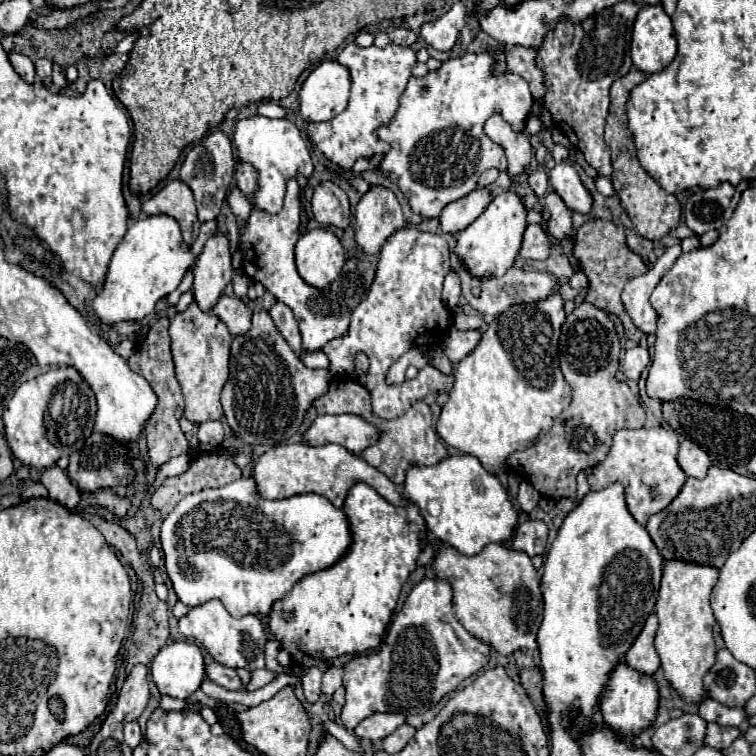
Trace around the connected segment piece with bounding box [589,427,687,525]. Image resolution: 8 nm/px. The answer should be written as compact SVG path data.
M651 427L651 429L623 429L615 433L613 447L605 461L601 461L595 473L589 477L591 489L603 489L615 481L625 485L627 507L631 515L645 525L647 519L661 509L665 509L681 491L687 475L677 463L679 435L669 427Z

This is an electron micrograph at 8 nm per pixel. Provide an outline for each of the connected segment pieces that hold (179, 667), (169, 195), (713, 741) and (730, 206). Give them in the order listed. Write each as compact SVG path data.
M187 639L167 643L151 663L151 677L163 695L187 699L205 677L201 647Z
M169 181L141 207L145 215L169 215L181 225L183 241L191 247L199 235L199 219L191 189L181 181Z
M709 723L703 745L723 751L723 749L727 749L739 735L743 735L743 733L741 733L739 729L735 729L735 727L719 727L719 725L715 725L715 723Z
M721 183L719 187L693 193L683 209L685 223L697 235L703 235L711 229L721 229L733 215L739 193L731 183Z

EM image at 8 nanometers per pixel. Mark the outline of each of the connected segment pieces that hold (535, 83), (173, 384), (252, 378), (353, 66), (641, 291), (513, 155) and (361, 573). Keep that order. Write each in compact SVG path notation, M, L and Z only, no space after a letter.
M509 47L507 49L507 71L523 77L529 83L531 95L535 99L533 115L541 115L541 101L547 91L545 73L537 67L537 49L525 49L525 47Z
M159 319L149 329L149 335L145 339L145 345L129 359L129 367L135 373L139 373L141 377L145 377L149 381L149 385L153 387L153 393L159 399L153 415L149 417L149 421L145 425L149 459L151 459L151 465L157 467L157 469L165 461L169 461L171 457L177 457L181 453L189 453L189 443L187 443L183 431L179 429L179 419L183 417L183 393L181 393L181 387L179 387L179 383L175 379L169 343L171 343L171 339L169 339L169 319Z
M263 309L253 313L253 327L247 337L233 339L229 371L221 405L229 427L245 445L275 447L289 441L299 431L313 401L323 397L331 385L331 373L327 369L307 369Z
M349 43L337 57L341 65L345 65L351 73L351 99L343 113L333 117L331 121L309 123L307 135L313 145L335 165L343 169L351 169L353 163L361 157L387 154L391 146L377 137L377 129L387 125L391 117L395 117L395 109L399 109L399 97L411 79L411 69L415 67L417 59L411 47L401 45L387 45L385 49L379 47L357 47Z
M681 245L669 247L645 275L629 279L629 283L623 289L623 295L621 295L623 305L625 305L627 313L631 315L633 323L645 335L655 335L655 329L657 329L657 313L651 307L649 297L651 297L653 289L657 287L657 283L661 281L661 277L665 275L665 271L671 269L671 265L677 261L677 257L681 253L683 253Z
M493 113L489 117L489 121L485 123L483 131L487 133L487 137L495 143L499 143L507 155L509 167L507 173L509 175L519 175L525 171L525 167L529 165L531 157L533 157L533 149L529 143L529 135L521 133L517 129L513 129L503 117L501 113Z
M355 483L349 489L343 511L349 519L351 533L353 533L353 545L347 551L347 555L339 559L333 567L303 577L291 589L291 593L273 607L269 615L269 629L277 637L277 641L281 641L283 649L291 653L293 663L305 665L305 667L317 667L323 671L329 667L329 659L333 657L339 657L345 653L361 655L381 645L385 629L397 605L401 587L411 575L411 571L415 571L417 557L427 537L427 525L423 521L421 509L415 503L409 501L409 505L397 507L389 503L387 499L383 499L367 483Z

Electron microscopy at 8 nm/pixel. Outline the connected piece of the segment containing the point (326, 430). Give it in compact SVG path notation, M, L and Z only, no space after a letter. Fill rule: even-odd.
M319 415L305 433L309 445L337 443L353 455L361 455L363 449L375 445L379 437L381 433L375 425L355 415Z

